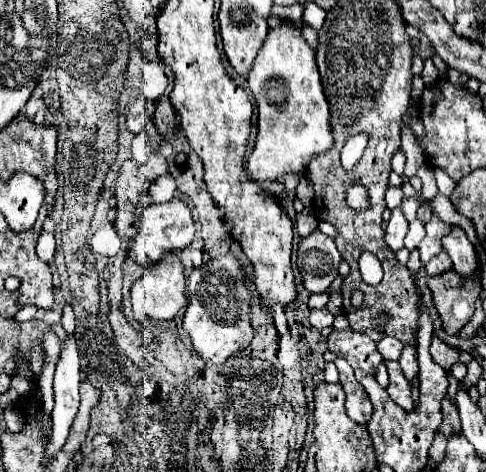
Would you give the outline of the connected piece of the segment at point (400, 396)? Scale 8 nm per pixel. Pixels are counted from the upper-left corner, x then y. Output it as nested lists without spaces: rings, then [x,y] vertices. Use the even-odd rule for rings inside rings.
[[[385,362],[389,368],[389,396],[391,400],[401,406],[405,412],[413,410],[413,398],[411,398],[411,386],[407,384],[407,380],[403,380],[401,372],[399,372],[399,364],[397,362]]]

